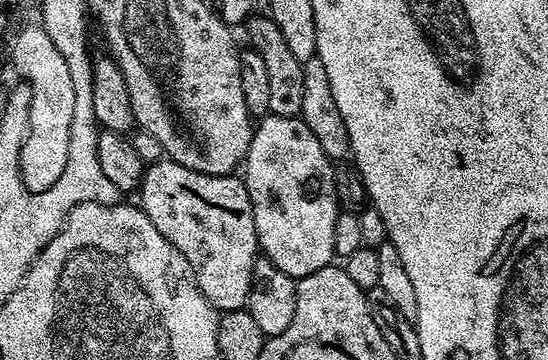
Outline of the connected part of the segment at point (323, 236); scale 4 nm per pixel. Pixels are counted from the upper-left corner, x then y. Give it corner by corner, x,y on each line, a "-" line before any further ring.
266,114
256,123
253,139
243,163
243,181
251,196
257,244
260,253
269,258
287,276
294,280
319,272
319,268
330,265
335,255
335,220
339,213
335,180
333,179
334,163
323,152
319,140
315,140
311,128
302,122
300,117
288,118
278,114

